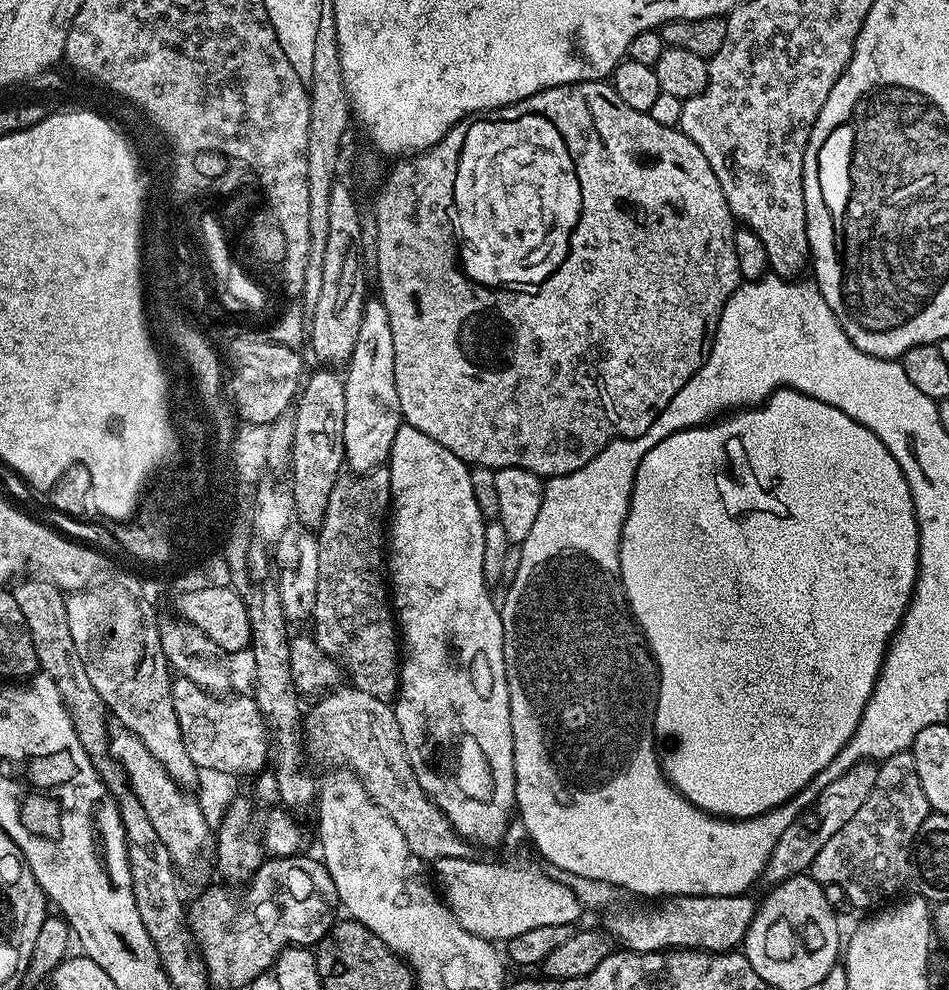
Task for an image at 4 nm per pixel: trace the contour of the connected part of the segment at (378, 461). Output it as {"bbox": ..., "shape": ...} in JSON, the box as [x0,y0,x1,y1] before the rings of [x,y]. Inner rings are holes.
{"bbox":[344,298,402,473],"shape":[[[379,298],[365,299],[358,338],[350,354],[344,377],[346,422],[344,423],[344,459],[353,473],[369,472],[387,465],[402,417],[398,386],[394,382],[394,338],[390,334],[390,314]]]}

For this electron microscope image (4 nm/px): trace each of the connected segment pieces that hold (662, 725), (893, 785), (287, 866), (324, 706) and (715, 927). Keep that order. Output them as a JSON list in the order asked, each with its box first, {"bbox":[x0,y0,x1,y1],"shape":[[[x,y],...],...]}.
[{"bbox":[620,388,920,822],"shape":[[[778,388],[771,392],[767,400],[759,406],[749,406],[743,410],[733,411],[727,418],[700,424],[696,428],[683,428],[680,432],[662,438],[662,442],[658,442],[658,446],[646,450],[646,458],[642,458],[636,471],[630,506],[620,535],[620,587],[624,589],[627,611],[636,621],[639,631],[648,645],[648,651],[652,653],[656,661],[658,691],[652,727],[655,739],[658,741],[660,770],[669,784],[677,792],[682,793],[698,810],[709,812],[711,816],[743,822],[760,816],[763,812],[770,811],[771,808],[782,806],[787,800],[795,798],[814,777],[822,774],[822,770],[826,770],[826,766],[830,766],[830,762],[834,762],[834,758],[842,750],[842,746],[846,746],[846,742],[850,742],[850,738],[856,733],[856,727],[860,725],[862,718],[862,710],[866,710],[866,702],[876,685],[876,679],[880,673],[880,663],[883,662],[884,655],[888,653],[888,644],[895,632],[899,630],[908,604],[912,601],[912,591],[919,573],[920,535],[914,510],[914,498],[910,494],[906,474],[902,474],[898,462],[894,462],[894,454],[890,454],[890,450],[886,450],[886,446],[882,446],[882,438],[878,438],[878,434],[874,434],[854,418],[842,414],[842,410],[838,410],[826,402],[818,402],[818,398],[810,398],[793,388]]]},{"bbox":[810,751,929,910],"shape":[[[911,751],[879,761],[878,778],[874,790],[870,790],[870,798],[866,798],[854,818],[818,850],[818,858],[814,858],[810,869],[812,879],[823,885],[842,886],[842,894],[846,894],[851,907],[872,910],[883,905],[910,880],[912,844],[918,826],[922,826],[929,815],[926,793],[922,791],[922,782],[918,782]]]},{"bbox":[206,854,340,970],"shape":[[[297,854],[265,859],[242,891],[230,891],[222,884],[206,886],[209,892],[220,892],[220,896],[228,900],[228,912],[232,912],[232,920],[228,920],[229,936],[224,936],[224,944],[232,944],[232,940],[236,940],[236,944],[240,944],[240,948],[236,948],[236,952],[240,952],[240,960],[252,960],[252,964],[258,964],[262,970],[271,969],[275,965],[278,954],[284,948],[315,947],[334,925],[336,908],[338,912],[340,904],[337,898],[337,887],[334,886],[334,880],[330,877],[323,861],[306,855]]]},{"bbox":[302,686,469,860],"shape":[[[340,686],[321,696],[324,697],[309,712],[307,709],[302,720],[307,755],[320,764],[332,764],[328,766],[353,772],[372,801],[394,818],[394,826],[402,830],[406,846],[410,846],[420,860],[468,858],[469,841],[458,835],[446,814],[442,814],[428,792],[422,790],[406,758],[395,707],[389,701],[370,698],[370,694],[351,686]]]},{"bbox":[603,894,757,952],"shape":[[[748,894],[730,896],[677,896],[665,899],[657,908],[620,908],[609,911],[603,927],[613,941],[621,940],[630,952],[666,952],[670,948],[697,948],[703,952],[730,952],[744,943],[750,922],[756,913],[757,901]]]}]

